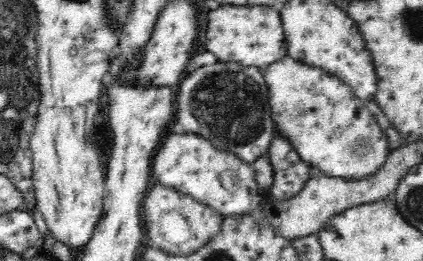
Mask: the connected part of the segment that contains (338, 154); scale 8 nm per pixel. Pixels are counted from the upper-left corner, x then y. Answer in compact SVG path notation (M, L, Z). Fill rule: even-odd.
M283 57L273 63L265 71L265 81L269 85L272 115L276 129L289 139L301 159L312 166L319 167L321 173L329 177L355 177L359 179L365 173L371 173L383 165L389 155L389 146L377 121L373 118L366 103L355 98L351 88L343 81L327 71L319 71L317 67L309 67L305 63L297 63L291 57Z

